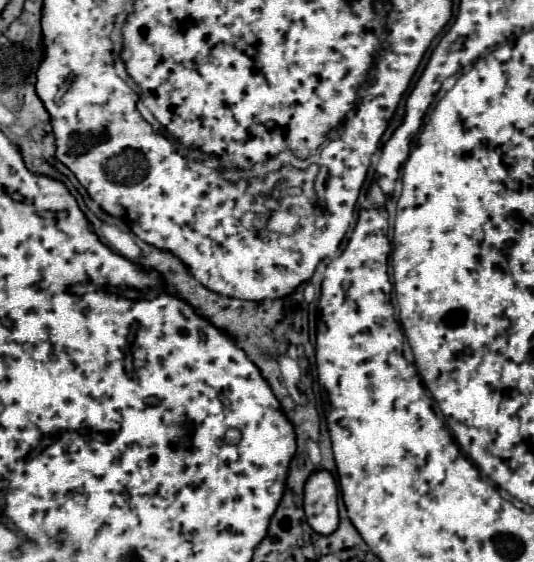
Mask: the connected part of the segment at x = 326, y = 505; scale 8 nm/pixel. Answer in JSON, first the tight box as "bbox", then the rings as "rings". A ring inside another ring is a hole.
{"bbox":[304,470,338,534],"rings":[[[318,470],[304,488],[304,512],[318,534],[332,534],[338,528],[338,488],[330,472]]]}

